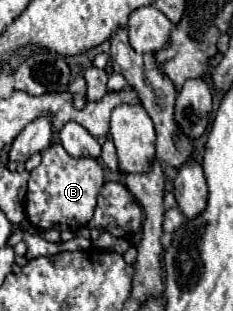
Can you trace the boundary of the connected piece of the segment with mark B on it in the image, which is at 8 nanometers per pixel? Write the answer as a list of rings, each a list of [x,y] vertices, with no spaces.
[[[52,143],[42,151],[42,163],[32,171],[25,197],[25,211],[31,225],[44,231],[71,230],[84,227],[94,215],[94,203],[100,187],[104,185],[104,171],[96,159],[74,159],[62,145]]]

